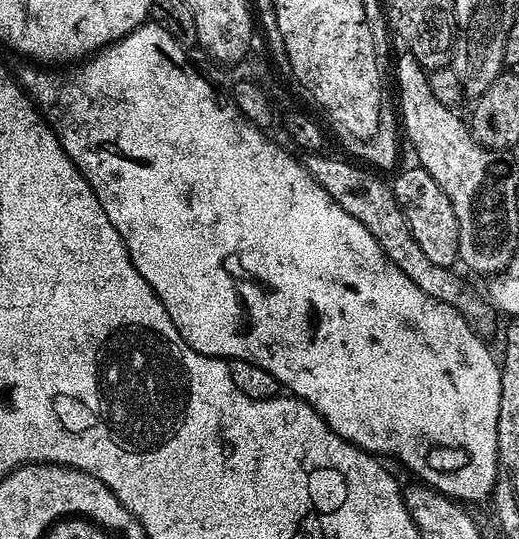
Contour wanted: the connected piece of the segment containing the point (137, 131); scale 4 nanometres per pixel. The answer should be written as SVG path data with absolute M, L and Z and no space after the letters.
M143 23L137 29L132 30L127 37L120 38L113 45L107 45L106 48L99 49L89 59L83 60L75 68L79 69L71 75L70 81L64 82L59 89L58 81L52 74L45 73L42 70L45 68L35 67L30 63L26 63L26 66L19 73L16 73L16 77L30 100L47 118L54 119L58 113L59 125L56 125L58 142L64 147L64 151L70 156L72 163L82 172L84 179L92 187L96 199L100 199L100 207L104 207L104 215L108 215L112 227L116 227L116 231L126 248L126 254L130 257L130 262L136 267L136 271L140 271L140 275L144 275L148 287L152 287L152 291L156 291L160 303L164 303L164 311L168 311L168 319L172 319L176 331L180 331L180 335L184 339L184 343L188 343L188 347L192 347L197 353L203 353L206 357L247 361L248 363L256 363L256 367L264 367L264 371L268 371L274 376L278 380L279 386L287 394L306 401L326 420L328 427L332 427L332 431L336 431L336 435L340 435L345 441L355 445L357 449L365 449L366 452L375 454L382 459L395 457L400 464L407 465L418 476L415 478L419 482L429 485L432 489L437 489L440 493L445 493L448 497L453 497L459 503L482 501L485 497L487 500L493 494L494 480L498 474L498 416L500 415L502 370L496 357L490 354L489 347L482 342L485 340L479 336L473 324L467 321L453 305L420 291L420 287L416 287L416 283L412 283L412 279L408 279L408 275L404 275L404 271L400 271L400 267L396 267L396 263L392 263L392 259L388 259L388 255L384 255L380 243L376 243L376 239L372 239L372 231L368 231L368 227L364 227L364 223L360 223L360 219L352 219L352 215L348 215L348 211L344 211L344 207L340 207L340 203L336 203L336 199L332 199L332 195L328 195L328 191L324 191L324 187L320 187L320 183L316 183L316 179L307 171L301 160L297 161L288 150L281 149L269 137L271 135L269 132L258 129L246 121L244 115L229 100L218 102L213 87L186 62L186 57L188 57L187 50L183 49L180 43L176 43L176 39L172 39L172 35L168 35L164 26L157 23Z

